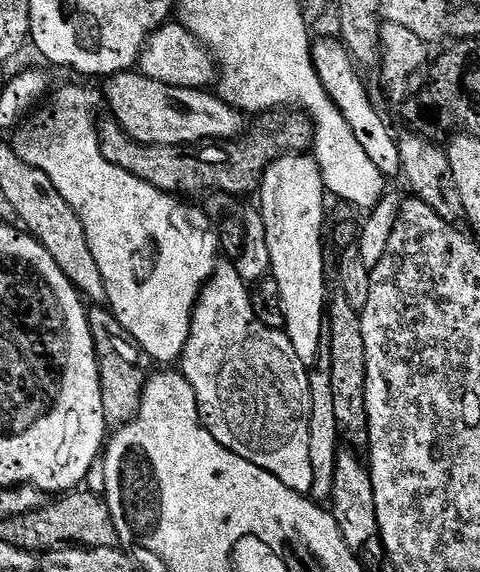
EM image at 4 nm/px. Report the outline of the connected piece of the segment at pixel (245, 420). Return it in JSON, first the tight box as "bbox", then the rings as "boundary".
{"bbox":[178,260,314,494],"boundary":[[[221,260],[213,271],[211,279],[201,289],[200,298],[196,301],[196,306],[192,312],[190,335],[186,339],[186,347],[184,348],[184,353],[180,356],[178,365],[184,377],[190,383],[190,387],[194,387],[194,395],[198,403],[201,421],[204,422],[204,425],[210,431],[210,435],[214,435],[214,439],[218,439],[218,443],[222,443],[222,447],[226,447],[230,451],[234,451],[234,455],[254,463],[254,467],[262,467],[262,471],[270,471],[270,475],[274,475],[274,479],[282,479],[282,483],[286,483],[286,487],[290,487],[295,493],[311,494],[312,484],[314,483],[314,470],[310,468],[309,366],[304,365],[302,359],[298,359],[298,354],[294,352],[294,343],[290,343],[288,334],[283,329],[266,327],[254,315],[252,294],[249,286],[239,277],[235,264],[231,260]]]}

